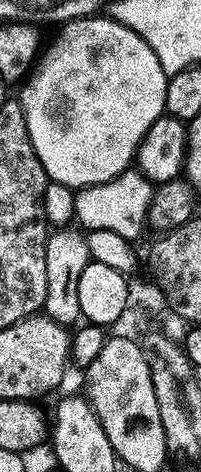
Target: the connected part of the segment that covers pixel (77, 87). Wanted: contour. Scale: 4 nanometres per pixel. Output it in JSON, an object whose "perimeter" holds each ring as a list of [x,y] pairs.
{"perimeter":[[[111,16],[78,18],[60,32],[23,83],[24,91],[18,95],[18,101],[24,108],[34,152],[38,152],[38,160],[42,160],[49,179],[79,192],[129,173],[146,132],[154,128],[159,118],[165,117],[170,77],[142,36]]]}

